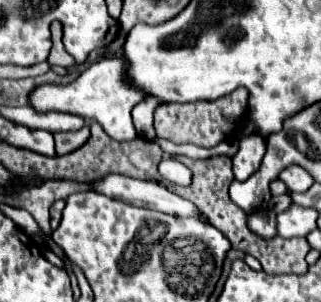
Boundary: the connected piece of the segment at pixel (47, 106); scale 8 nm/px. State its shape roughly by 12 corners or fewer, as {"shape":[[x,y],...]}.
{"shape":[[105,57],[69,85],[41,85],[35,111],[95,119],[117,141],[135,139],[131,109],[147,93],[125,57]]}

